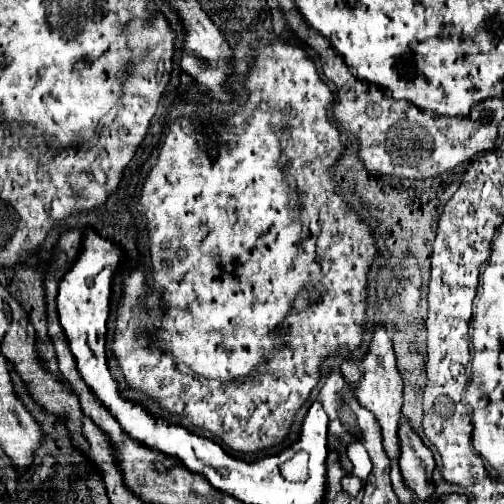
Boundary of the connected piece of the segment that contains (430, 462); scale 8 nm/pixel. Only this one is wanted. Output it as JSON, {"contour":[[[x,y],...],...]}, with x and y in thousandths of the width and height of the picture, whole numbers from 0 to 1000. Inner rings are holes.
{"contour":[[[794,837],[794,933],[802,944],[806,964],[825,980],[829,992],[853,992],[861,984],[857,968],[857,933],[861,933],[861,905],[837,881],[833,865],[813,849],[810,837]]]}

